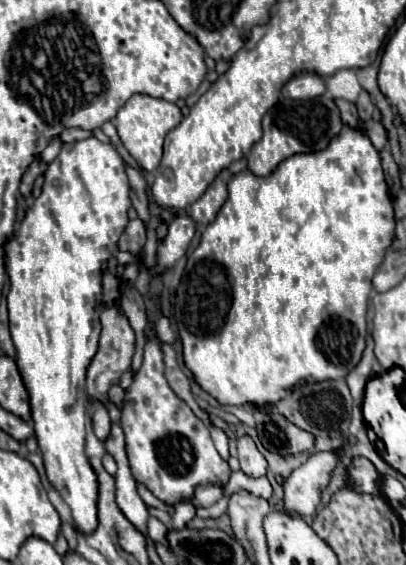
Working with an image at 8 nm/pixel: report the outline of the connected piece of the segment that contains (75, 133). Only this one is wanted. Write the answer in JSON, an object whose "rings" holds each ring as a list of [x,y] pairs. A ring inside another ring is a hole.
{"rings":[[[67,128],[67,130],[63,130],[61,132],[61,140],[67,144],[67,142],[77,142],[77,140],[85,140],[85,138],[89,138],[91,136],[91,132],[85,132],[85,130],[81,130],[81,128]]]}

